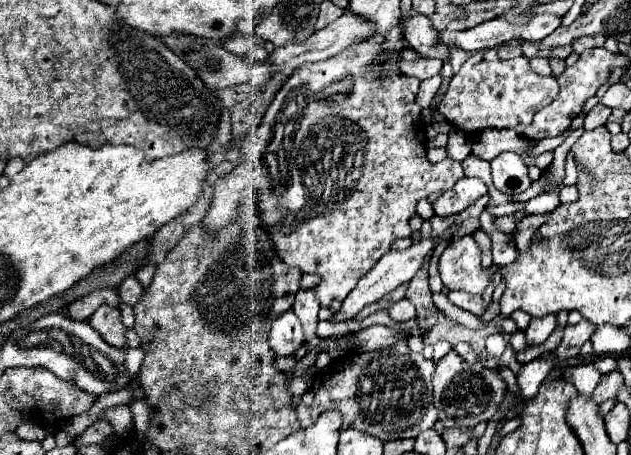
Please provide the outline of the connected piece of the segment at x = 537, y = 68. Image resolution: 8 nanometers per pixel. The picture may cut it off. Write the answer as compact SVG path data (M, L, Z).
M531 58L529 64L531 64L531 70L535 74L539 74L539 76L551 76L551 68L549 68L547 58Z

